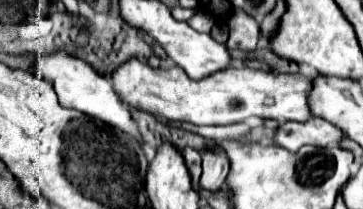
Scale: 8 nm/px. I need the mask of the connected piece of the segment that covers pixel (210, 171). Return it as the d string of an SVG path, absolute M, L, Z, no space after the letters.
M204 149L202 151L202 169L204 171L200 177L200 187L202 189L220 189L230 171L230 161L226 161L224 153Z

